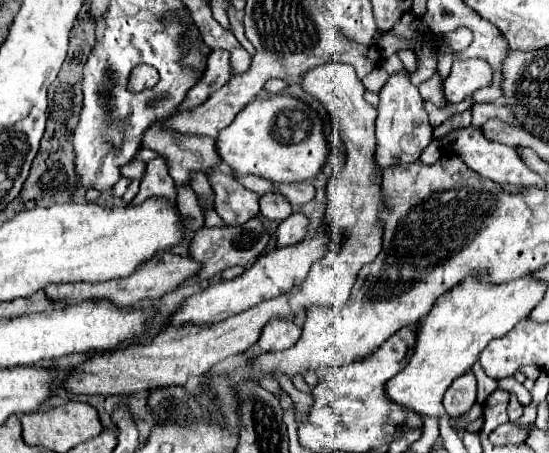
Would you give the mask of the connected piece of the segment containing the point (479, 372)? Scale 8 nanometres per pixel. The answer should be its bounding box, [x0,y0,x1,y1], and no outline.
[472,363,498,403]

